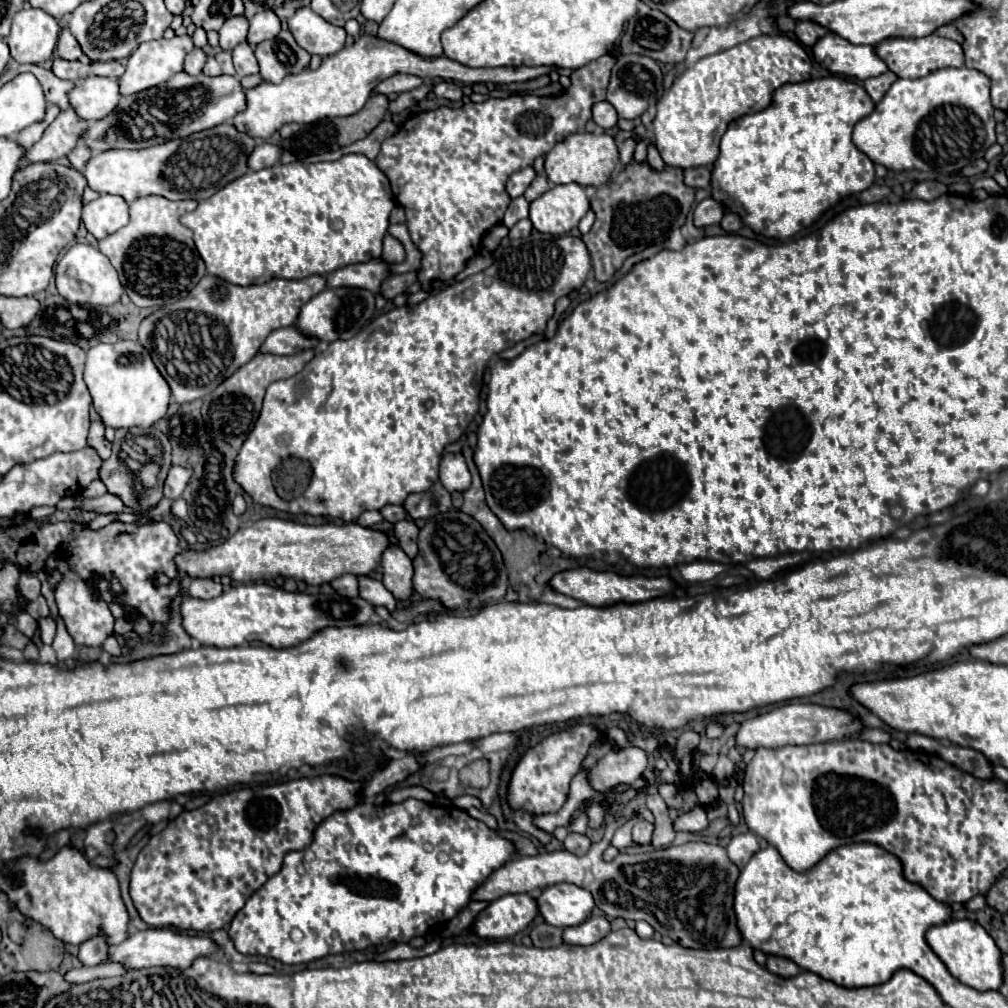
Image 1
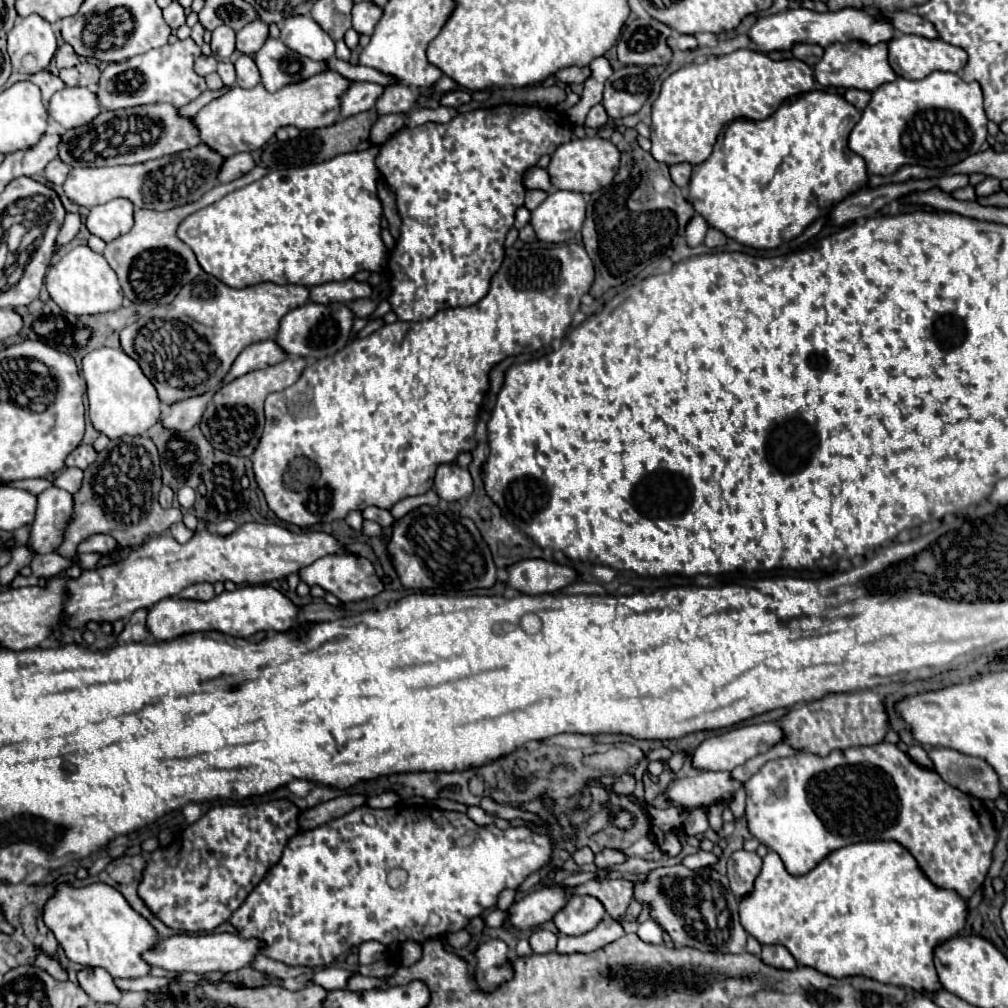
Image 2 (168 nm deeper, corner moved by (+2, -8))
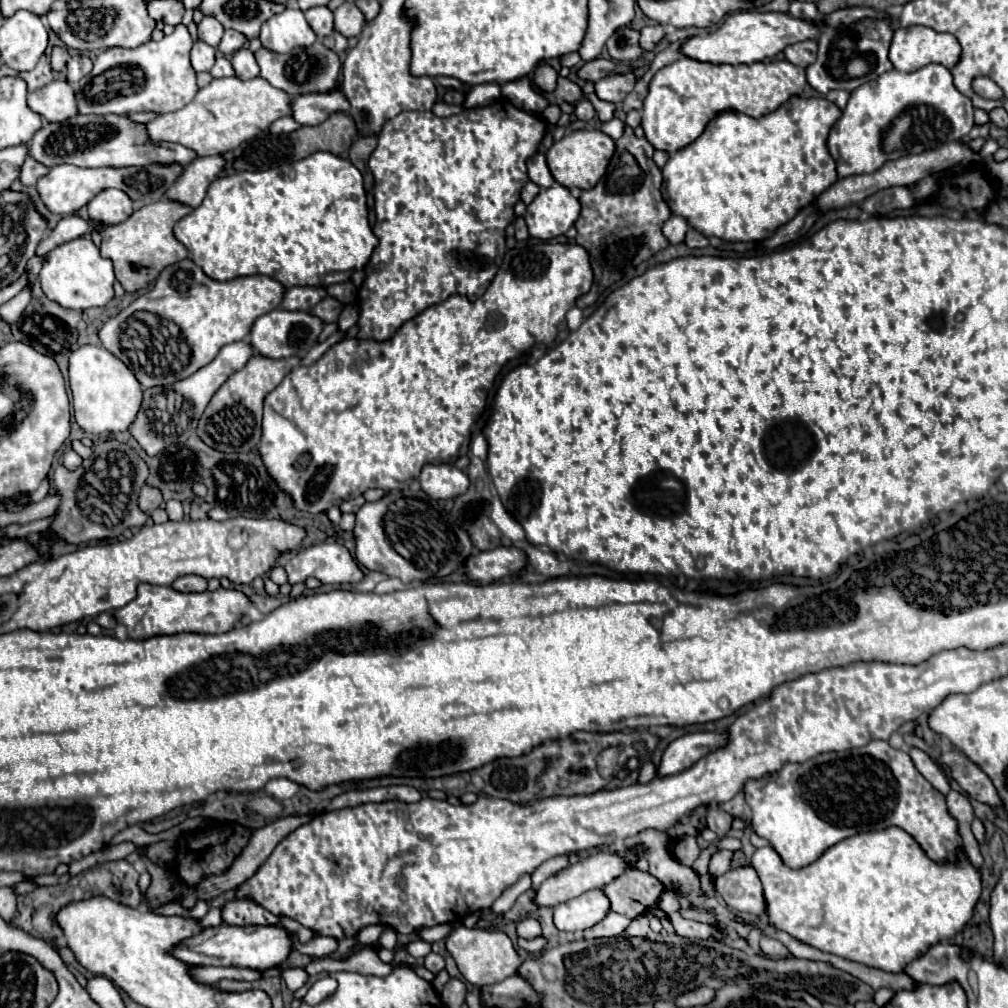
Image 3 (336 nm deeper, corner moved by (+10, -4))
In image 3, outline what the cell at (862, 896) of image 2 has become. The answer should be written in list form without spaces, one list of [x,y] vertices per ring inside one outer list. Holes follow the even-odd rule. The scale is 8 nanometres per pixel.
[[[900,827],[852,835],[824,851],[818,861],[802,869],[790,869],[784,865],[774,847],[756,849],[750,863],[762,879],[768,917],[774,927],[802,939],[802,943],[818,947],[820,951],[890,973],[900,973],[932,945],[948,941],[962,931],[962,927],[972,919],[974,905],[978,903],[982,891],[982,875],[962,849],[956,851],[954,863],[946,861],[940,865],[928,859],[916,839]]]

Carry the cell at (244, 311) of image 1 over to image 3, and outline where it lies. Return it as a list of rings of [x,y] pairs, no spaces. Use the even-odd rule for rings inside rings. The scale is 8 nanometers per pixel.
[[[182,259],[164,267],[148,293],[108,319],[98,337],[136,375],[142,387],[170,385],[210,363],[224,345],[246,339],[254,319],[278,309],[282,295],[284,287],[266,275],[214,281],[194,261]],[[168,323],[174,323],[176,329],[172,331]],[[158,347],[162,353],[158,353]]]

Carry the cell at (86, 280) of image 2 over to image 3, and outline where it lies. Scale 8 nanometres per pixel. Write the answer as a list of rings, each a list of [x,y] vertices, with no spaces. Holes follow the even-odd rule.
[[[78,237],[74,241],[64,243],[62,247],[56,247],[54,251],[50,251],[50,255],[44,257],[38,281],[48,299],[52,299],[58,305],[68,307],[68,309],[102,307],[114,297],[112,263],[110,263],[110,259],[100,257],[98,247],[92,243],[90,237]]]

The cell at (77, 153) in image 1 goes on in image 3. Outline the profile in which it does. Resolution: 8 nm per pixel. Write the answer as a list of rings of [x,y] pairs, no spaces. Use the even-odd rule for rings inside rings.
[[[26,159],[24,161],[24,165],[22,165],[22,171],[20,171],[20,183],[22,185],[34,185],[42,175],[46,175],[46,171],[48,171],[48,167],[42,167],[42,163],[34,163],[34,159]]]

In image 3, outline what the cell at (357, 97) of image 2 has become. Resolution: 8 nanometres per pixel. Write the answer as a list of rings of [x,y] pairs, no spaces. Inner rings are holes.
[[[338,91],[330,95],[296,95],[290,99],[292,117],[300,125],[318,125],[336,111],[348,111],[350,105],[346,97]]]

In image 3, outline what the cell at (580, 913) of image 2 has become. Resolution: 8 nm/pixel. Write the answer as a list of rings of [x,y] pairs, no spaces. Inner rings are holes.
[[[602,889],[586,891],[554,909],[554,925],[560,931],[584,931],[600,923],[610,911],[610,901]]]

